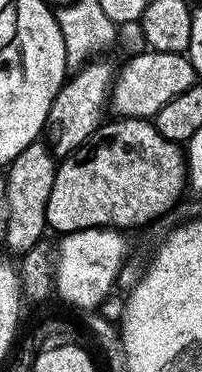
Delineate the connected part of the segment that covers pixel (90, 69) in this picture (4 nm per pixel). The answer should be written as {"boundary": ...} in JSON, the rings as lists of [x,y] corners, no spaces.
{"boundary":[[[101,62],[85,64],[61,89],[51,106],[47,143],[53,149],[54,156],[58,158],[72,156],[74,152],[79,151],[96,134],[106,119],[105,108],[107,112],[115,83],[115,68],[113,72],[111,65],[99,63]]]}

